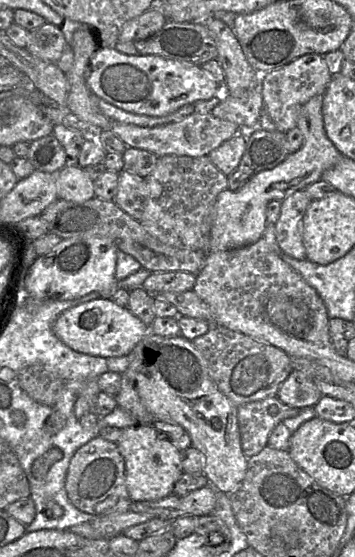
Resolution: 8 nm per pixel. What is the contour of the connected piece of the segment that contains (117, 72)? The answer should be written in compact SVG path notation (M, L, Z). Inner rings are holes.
M115 47L97 50L86 69L86 83L92 93L130 113L161 117L186 104L209 100L224 90L201 66L159 55L128 55Z

